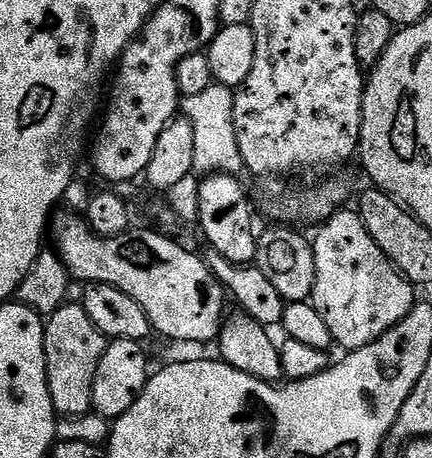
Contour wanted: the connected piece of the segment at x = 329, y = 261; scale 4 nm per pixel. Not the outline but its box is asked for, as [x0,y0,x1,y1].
[311,209,415,352]

